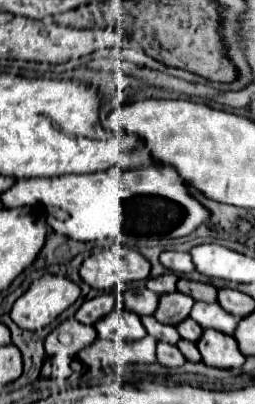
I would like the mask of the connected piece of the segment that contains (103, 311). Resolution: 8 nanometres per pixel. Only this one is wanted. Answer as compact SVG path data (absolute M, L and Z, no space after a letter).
M103 293L91 301L85 301L79 311L75 313L75 319L83 325L95 325L99 319L107 317L115 309L115 295Z

